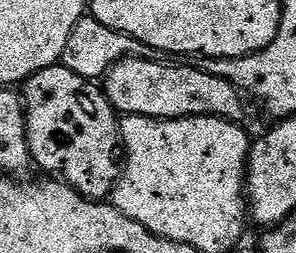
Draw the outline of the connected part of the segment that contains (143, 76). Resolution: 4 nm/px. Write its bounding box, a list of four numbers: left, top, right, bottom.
[104,57,247,123]

